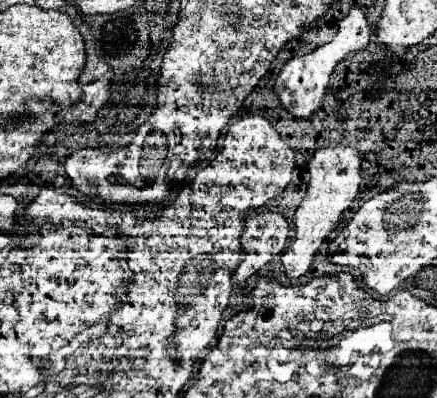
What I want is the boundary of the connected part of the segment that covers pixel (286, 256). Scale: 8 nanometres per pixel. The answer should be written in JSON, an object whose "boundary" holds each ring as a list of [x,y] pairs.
{"boundary":[[[342,141],[334,149],[318,147],[312,159],[308,161],[308,173],[310,173],[310,183],[306,187],[306,197],[302,199],[294,215],[294,237],[290,239],[288,249],[282,253],[282,265],[290,279],[298,279],[308,271],[314,259],[314,253],[320,249],[324,239],[336,227],[342,213],[350,209],[354,197],[358,195],[360,183],[362,183],[360,153]]]}

